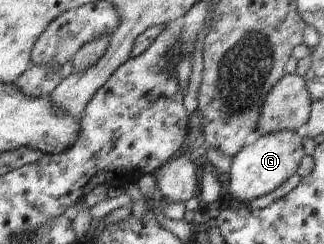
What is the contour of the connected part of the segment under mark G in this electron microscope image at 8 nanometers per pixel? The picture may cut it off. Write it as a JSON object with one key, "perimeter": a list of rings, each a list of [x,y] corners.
{"perimeter":[[[282,130],[260,136],[251,145],[243,147],[231,159],[229,180],[223,185],[224,193],[239,203],[248,203],[277,189],[297,172],[304,157],[301,141],[296,131]]]}

